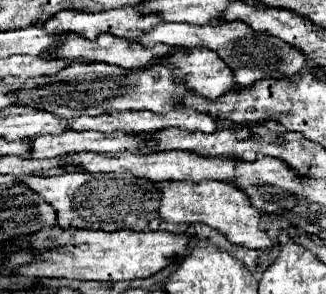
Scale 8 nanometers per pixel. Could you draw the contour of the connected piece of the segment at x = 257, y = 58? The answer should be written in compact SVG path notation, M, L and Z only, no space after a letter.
M162 22L162 26L150 30L150 34L146 34L146 38L140 40L140 44L146 48L154 44L166 44L172 48L208 48L216 52L230 66L230 70L234 70L234 80L240 86L250 86L260 78L280 78L280 74L284 74L282 78L286 80L298 78L300 68L306 62L306 56L300 50L292 48L280 38L250 30L250 26L246 26L244 22L210 22L206 26Z

